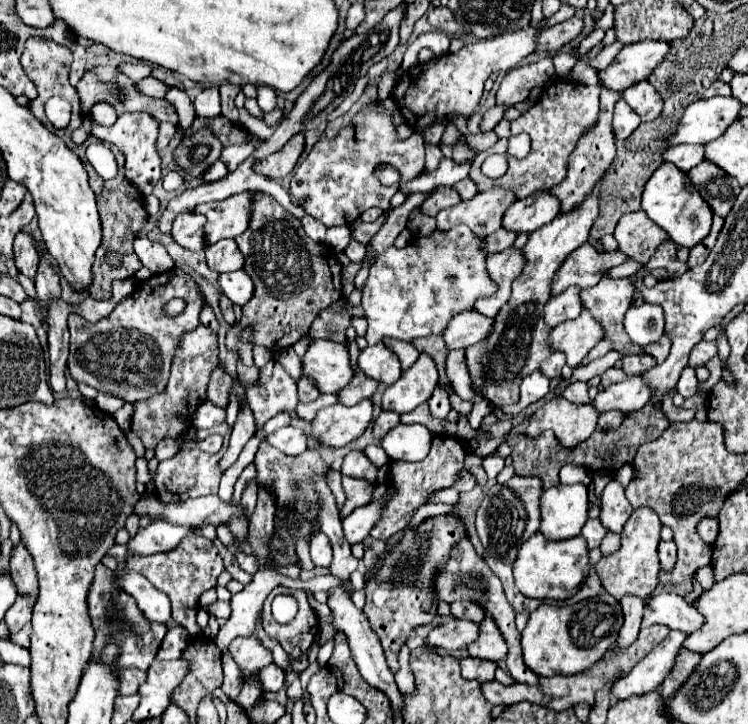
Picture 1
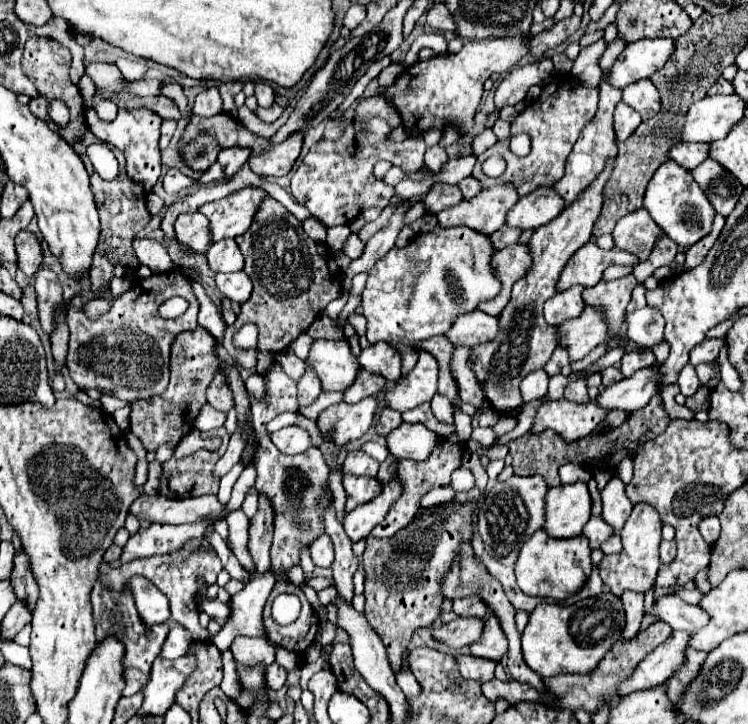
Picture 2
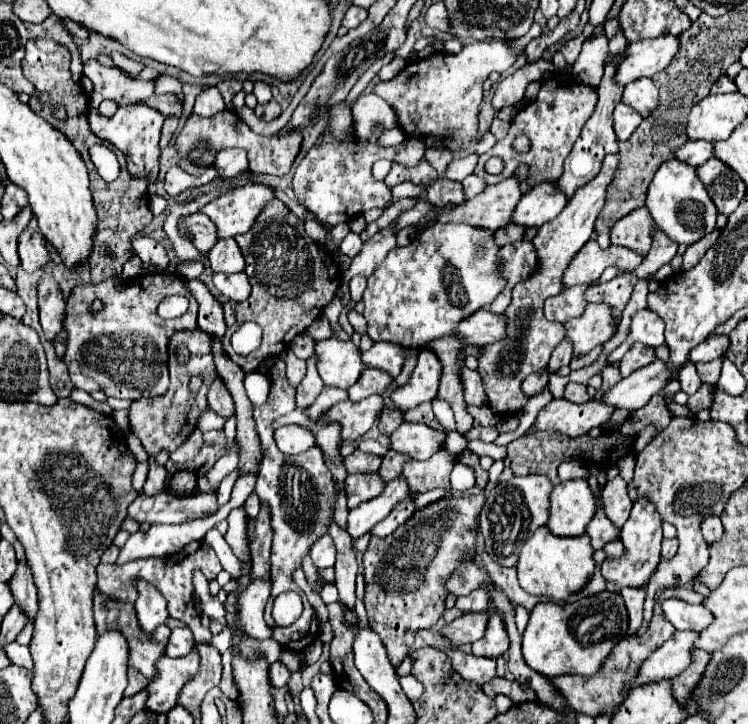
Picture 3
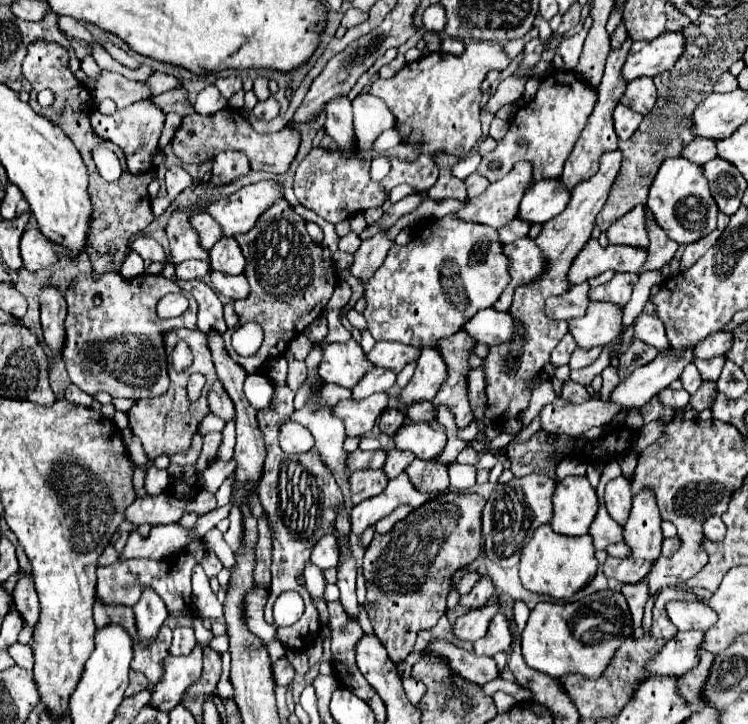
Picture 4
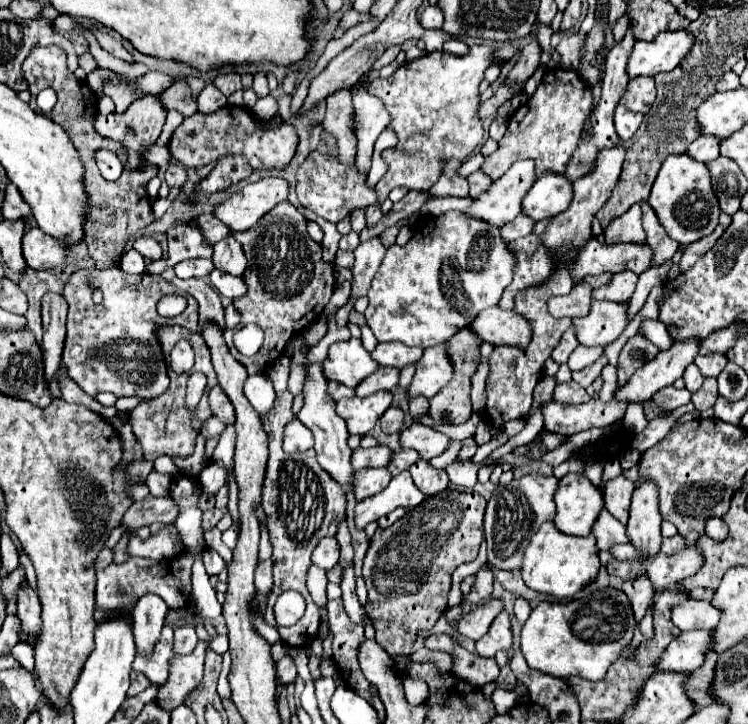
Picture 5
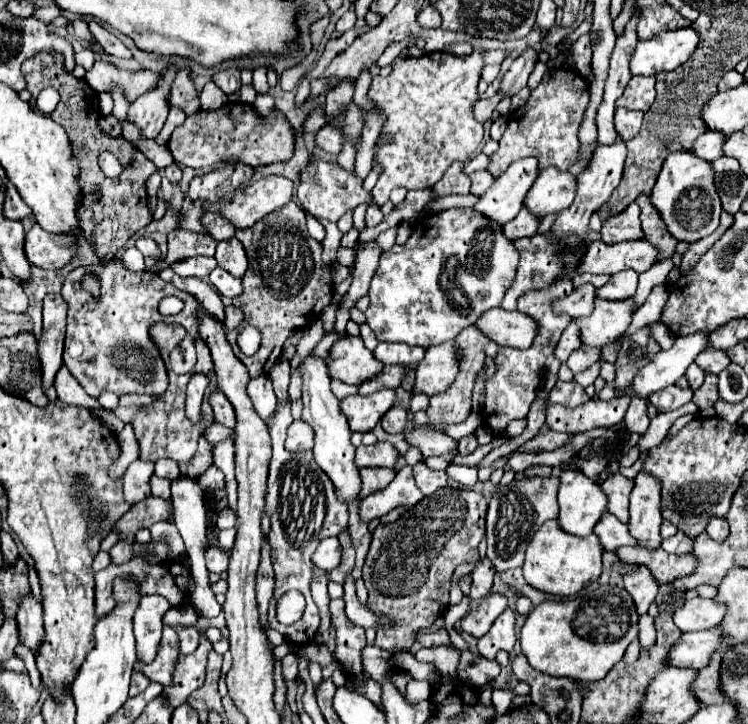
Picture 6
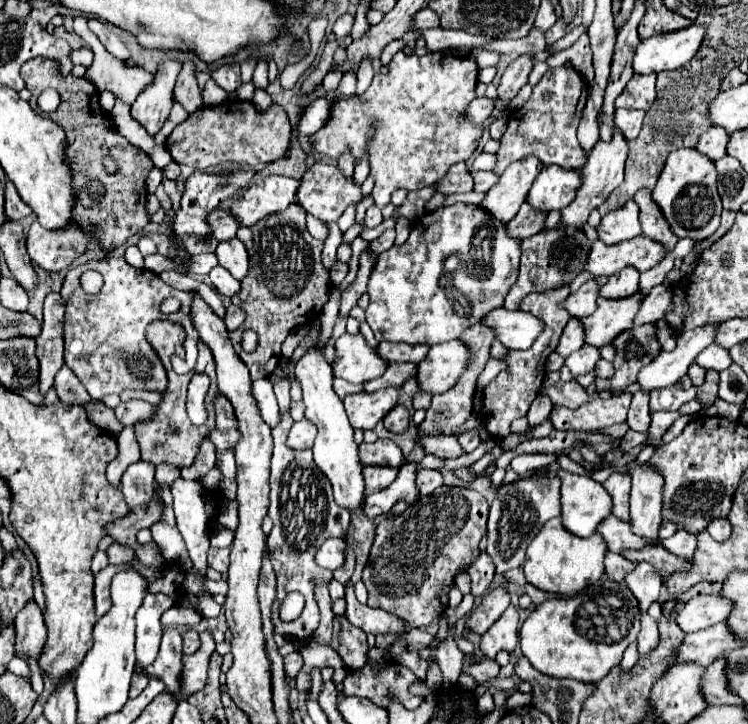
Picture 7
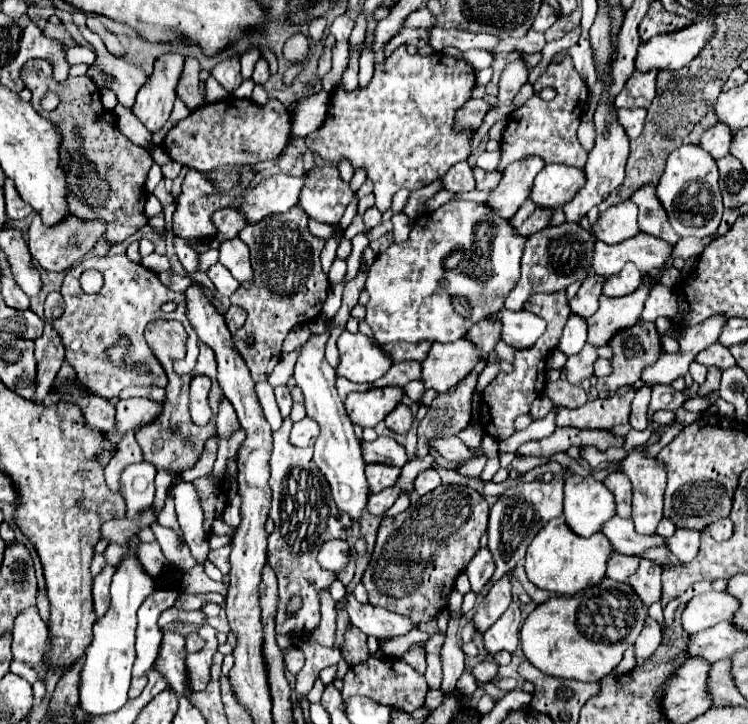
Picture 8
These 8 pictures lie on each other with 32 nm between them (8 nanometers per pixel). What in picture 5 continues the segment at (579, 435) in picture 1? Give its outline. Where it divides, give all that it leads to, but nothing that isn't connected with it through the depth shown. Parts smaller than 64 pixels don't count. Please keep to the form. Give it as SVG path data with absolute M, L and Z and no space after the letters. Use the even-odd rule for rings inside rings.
M590 398L590 402L570 406L562 402L550 402L542 408L544 430L562 436L574 436L578 432L590 430L594 426L608 428L622 420L626 412L624 402L602 402L600 398Z

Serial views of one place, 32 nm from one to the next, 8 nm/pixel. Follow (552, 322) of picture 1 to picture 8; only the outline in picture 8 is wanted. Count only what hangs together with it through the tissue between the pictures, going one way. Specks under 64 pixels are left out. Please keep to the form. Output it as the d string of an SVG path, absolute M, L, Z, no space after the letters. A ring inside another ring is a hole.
M590 274L582 282L578 294L572 300L568 300L570 312L576 316L582 316L582 318L588 318L590 314L594 314L594 310L598 310L598 298L602 294L602 284L604 284L602 276Z

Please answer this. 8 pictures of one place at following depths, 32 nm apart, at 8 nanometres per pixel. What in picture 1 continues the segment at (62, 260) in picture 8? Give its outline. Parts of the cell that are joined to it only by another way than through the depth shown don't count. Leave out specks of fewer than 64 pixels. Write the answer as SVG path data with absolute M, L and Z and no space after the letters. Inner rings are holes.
M20 232L14 238L14 264L18 268L18 272L22 272L24 276L28 276L30 280L34 280L36 276L36 268L38 268L38 252L34 248L32 236Z

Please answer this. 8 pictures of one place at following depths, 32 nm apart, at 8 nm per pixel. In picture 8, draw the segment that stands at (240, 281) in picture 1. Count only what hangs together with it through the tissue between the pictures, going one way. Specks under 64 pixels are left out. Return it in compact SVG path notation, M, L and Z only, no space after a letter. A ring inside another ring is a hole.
M220 262L214 264L214 266L208 270L208 276L210 276L210 280L212 280L212 284L216 286L216 292L218 292L220 296L232 296L232 294L240 288L240 284L234 280L234 276L232 276L226 268L222 268Z

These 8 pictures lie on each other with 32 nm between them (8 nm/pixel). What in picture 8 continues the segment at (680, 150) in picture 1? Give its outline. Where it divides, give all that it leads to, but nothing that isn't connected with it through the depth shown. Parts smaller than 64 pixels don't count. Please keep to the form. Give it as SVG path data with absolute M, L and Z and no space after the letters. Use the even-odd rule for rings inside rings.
M716 124L702 134L698 146L706 150L714 160L718 160L730 154L730 138L732 138L732 132L726 130L726 126Z

